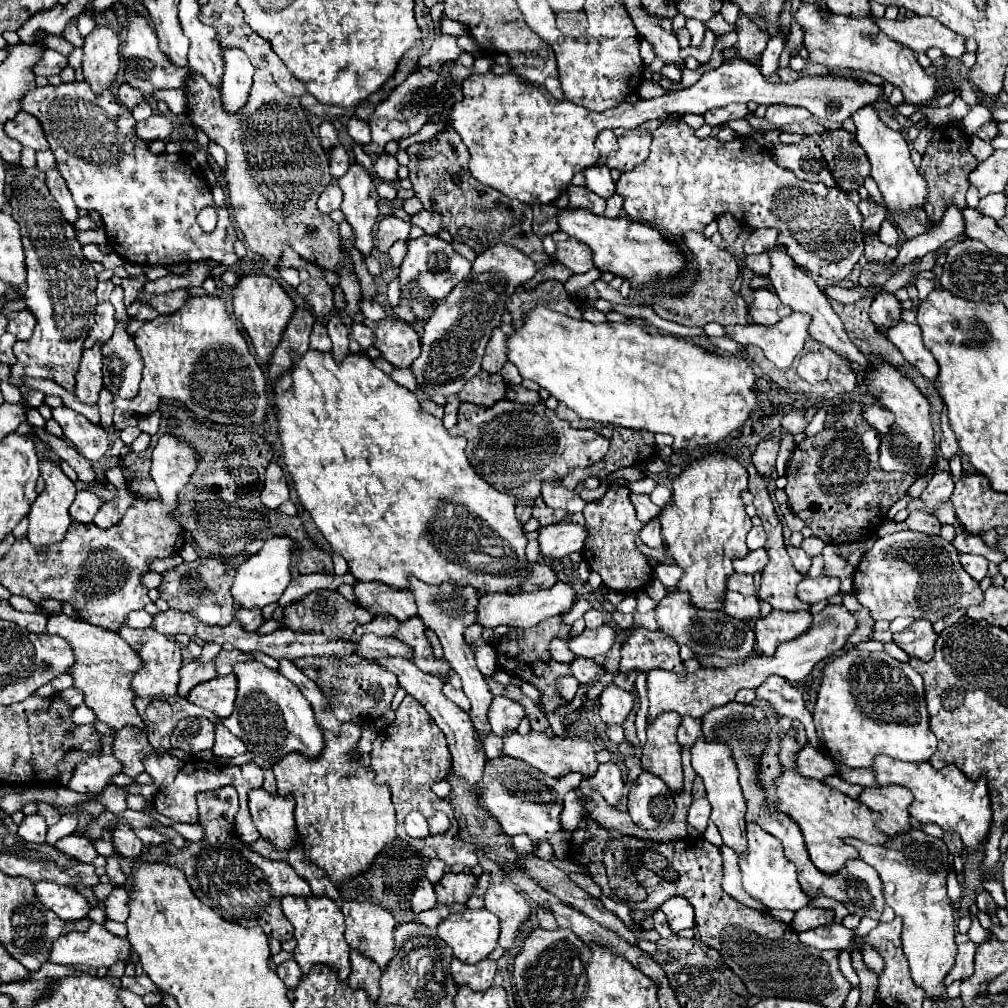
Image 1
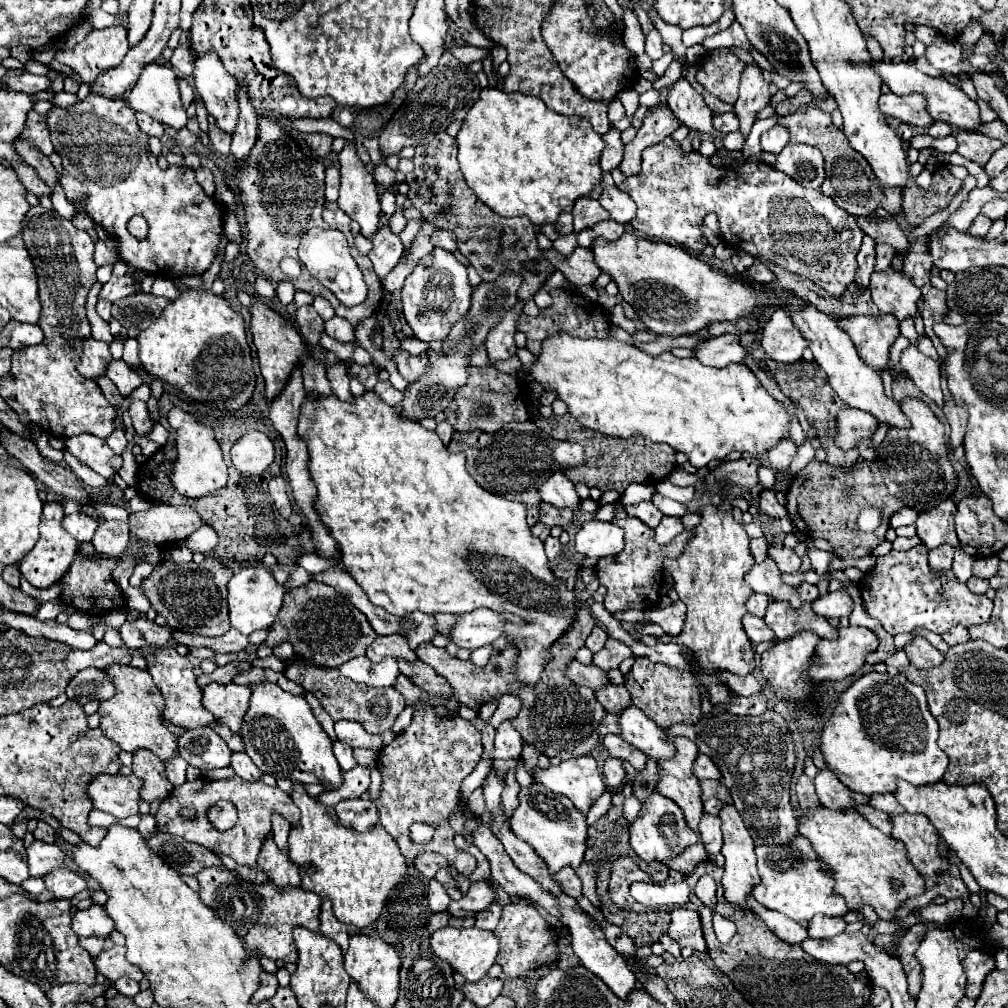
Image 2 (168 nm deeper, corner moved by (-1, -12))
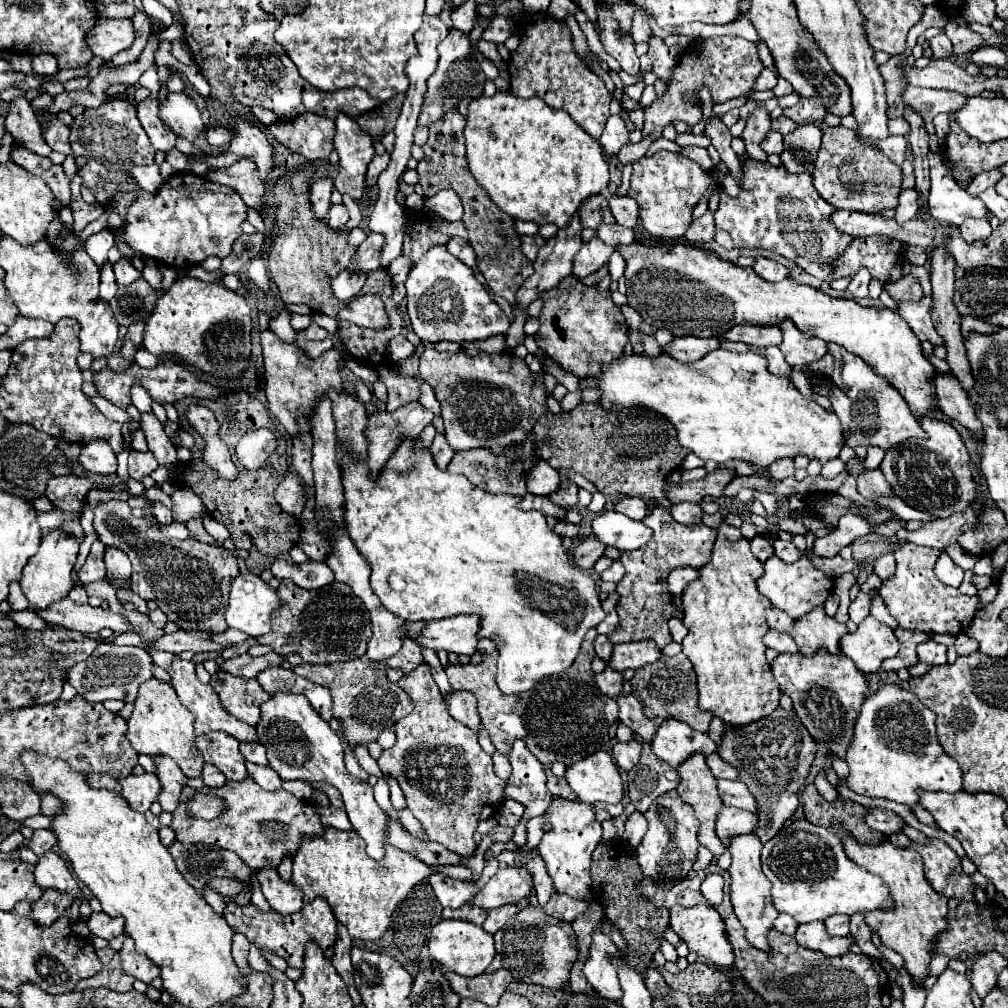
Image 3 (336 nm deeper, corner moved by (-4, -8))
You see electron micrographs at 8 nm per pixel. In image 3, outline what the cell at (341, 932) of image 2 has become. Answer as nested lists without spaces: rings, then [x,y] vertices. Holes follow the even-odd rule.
[[[337,924],[337,930],[339,930],[339,938],[337,938],[337,942],[335,942],[331,962],[333,962],[333,966],[337,968],[337,972],[341,974],[343,982],[347,984],[349,994],[351,994],[351,1000],[353,1000],[353,1004],[357,1006],[357,1004],[361,1002],[361,998],[359,998],[359,992],[357,992],[357,988],[355,988],[355,982],[353,982],[353,968],[351,968],[351,958],[349,958],[349,950],[351,950],[353,942],[351,942],[351,936],[349,936],[347,928],[343,928],[341,924]]]

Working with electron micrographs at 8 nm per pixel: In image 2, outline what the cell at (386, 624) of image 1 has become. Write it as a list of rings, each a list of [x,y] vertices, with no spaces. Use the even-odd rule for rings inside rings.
[[[378,636],[372,646],[368,646],[366,656],[372,662],[382,662],[384,658],[396,658],[396,660],[408,660],[416,662],[416,654],[408,648],[404,636]]]

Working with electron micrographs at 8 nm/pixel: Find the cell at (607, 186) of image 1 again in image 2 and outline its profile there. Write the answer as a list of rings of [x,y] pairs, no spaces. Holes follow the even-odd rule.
[[[608,186],[600,198],[600,204],[618,224],[628,224],[636,216],[636,204],[626,192],[620,192],[616,186]]]

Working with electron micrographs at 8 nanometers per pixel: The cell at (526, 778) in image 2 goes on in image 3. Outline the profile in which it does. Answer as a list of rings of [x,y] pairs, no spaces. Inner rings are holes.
[[[511,799],[504,801],[496,812],[496,820],[504,827],[514,828],[525,812],[525,806],[521,804],[511,804]]]

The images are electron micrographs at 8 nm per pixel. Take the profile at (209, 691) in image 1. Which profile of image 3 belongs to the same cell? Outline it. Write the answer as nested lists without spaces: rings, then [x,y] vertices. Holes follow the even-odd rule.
[[[217,672],[211,676],[211,688],[219,694],[219,700],[227,712],[237,720],[243,720],[251,726],[259,720],[259,704],[269,698],[255,678],[233,676],[227,672]]]

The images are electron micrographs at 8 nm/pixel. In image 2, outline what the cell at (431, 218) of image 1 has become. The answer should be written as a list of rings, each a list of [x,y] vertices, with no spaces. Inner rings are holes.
[[[436,230],[432,234],[432,244],[434,246],[440,246],[448,252],[454,252],[458,246],[456,246],[456,236],[450,232],[450,230]]]

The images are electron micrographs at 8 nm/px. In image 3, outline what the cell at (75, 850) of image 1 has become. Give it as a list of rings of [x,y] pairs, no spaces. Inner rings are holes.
[[[45,888],[43,896],[33,904],[31,920],[35,920],[41,926],[53,924],[65,908],[69,908],[73,902],[73,896],[67,896],[65,892],[55,892],[55,888]]]

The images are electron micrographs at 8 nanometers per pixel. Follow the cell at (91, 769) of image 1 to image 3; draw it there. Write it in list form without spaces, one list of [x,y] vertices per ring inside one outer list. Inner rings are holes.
[[[141,774],[141,776],[127,776],[123,780],[119,780],[121,784],[121,796],[127,800],[127,804],[131,804],[131,808],[135,808],[135,812],[147,812],[151,802],[157,800],[157,794],[161,792],[161,784],[159,778],[155,774]]]

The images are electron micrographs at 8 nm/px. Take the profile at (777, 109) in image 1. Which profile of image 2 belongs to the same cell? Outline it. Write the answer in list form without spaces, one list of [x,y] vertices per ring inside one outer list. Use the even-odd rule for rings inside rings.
[[[778,124],[760,136],[762,150],[764,152],[772,152],[772,154],[780,154],[780,150],[788,144],[788,140],[790,140],[788,130],[786,128],[778,128]]]

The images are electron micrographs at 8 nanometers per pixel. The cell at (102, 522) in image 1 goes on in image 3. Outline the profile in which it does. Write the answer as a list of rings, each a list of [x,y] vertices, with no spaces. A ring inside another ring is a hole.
[[[107,546],[107,550],[105,550],[105,566],[107,566],[107,574],[115,580],[113,586],[115,588],[125,586],[121,580],[131,576],[131,562],[129,562],[127,554],[123,550],[119,550],[119,548]]]

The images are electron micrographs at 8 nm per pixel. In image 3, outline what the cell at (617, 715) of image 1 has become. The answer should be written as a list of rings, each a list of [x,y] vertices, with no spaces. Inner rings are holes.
[[[663,720],[663,724],[657,726],[655,738],[651,740],[651,750],[655,756],[677,768],[683,760],[687,760],[693,752],[711,754],[715,752],[715,742],[687,724],[679,720]]]

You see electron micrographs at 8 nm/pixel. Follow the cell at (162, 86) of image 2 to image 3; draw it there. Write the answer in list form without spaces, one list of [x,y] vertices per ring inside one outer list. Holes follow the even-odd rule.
[[[169,92],[167,98],[159,100],[159,118],[187,140],[197,140],[205,132],[201,114],[195,108],[195,100],[183,92]]]

